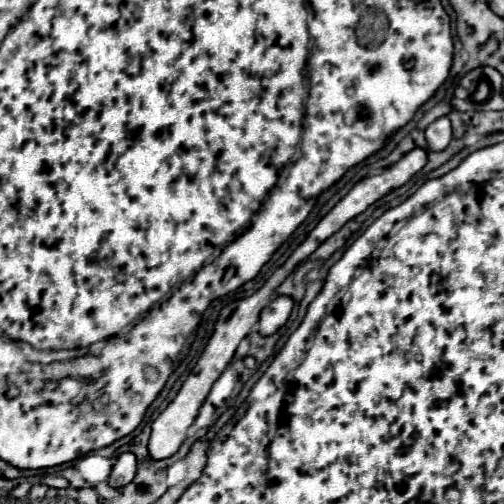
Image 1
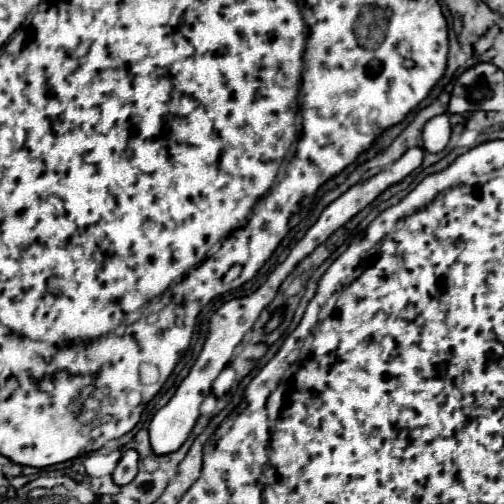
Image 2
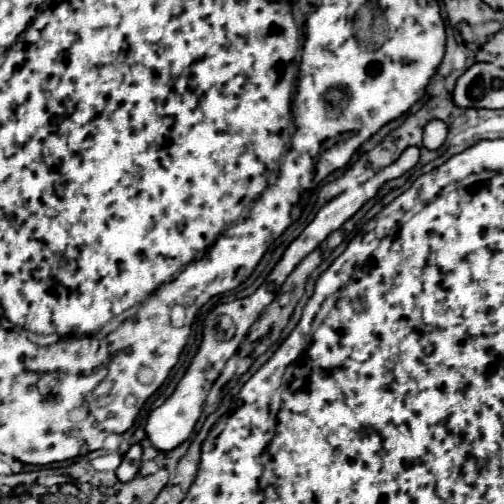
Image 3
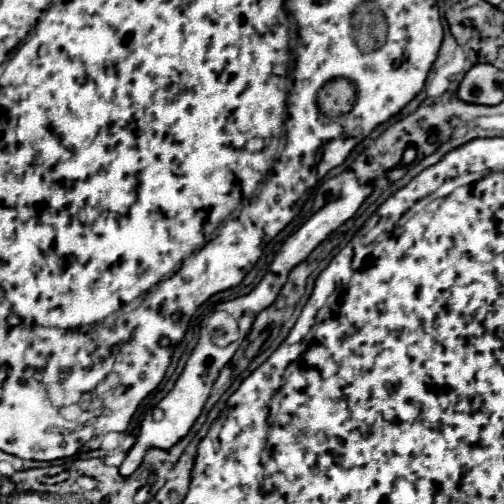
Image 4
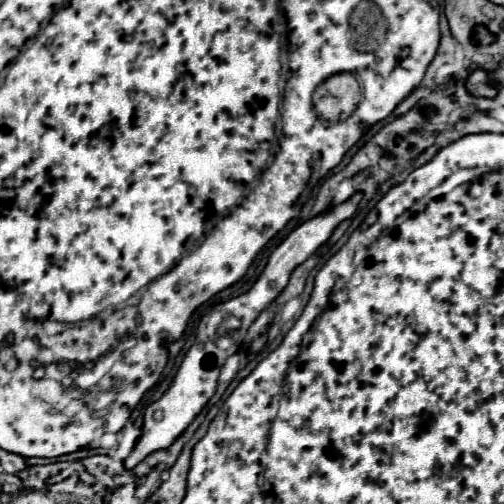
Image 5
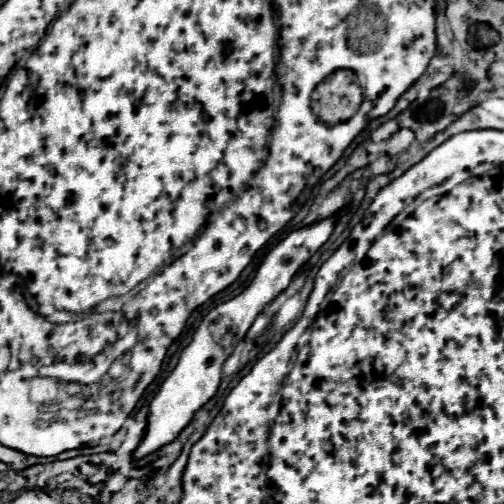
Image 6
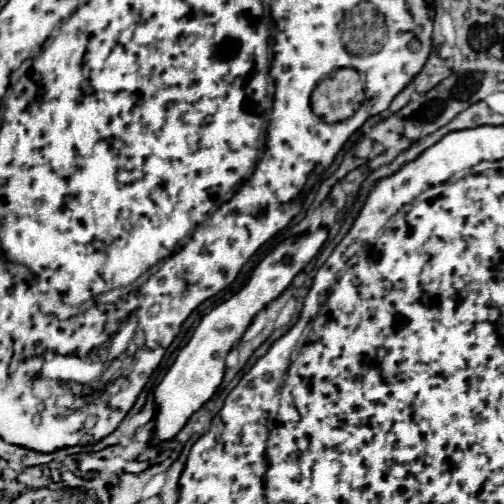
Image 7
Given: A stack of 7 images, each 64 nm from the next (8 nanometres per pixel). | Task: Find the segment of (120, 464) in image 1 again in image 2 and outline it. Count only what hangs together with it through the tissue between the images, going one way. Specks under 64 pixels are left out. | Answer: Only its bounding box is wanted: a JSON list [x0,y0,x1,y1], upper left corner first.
[112,450,138,486]

